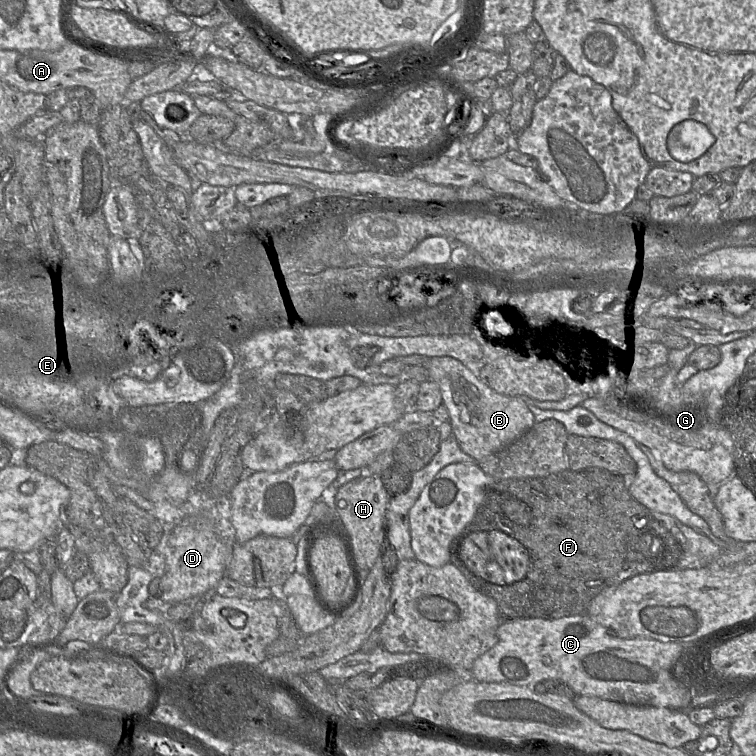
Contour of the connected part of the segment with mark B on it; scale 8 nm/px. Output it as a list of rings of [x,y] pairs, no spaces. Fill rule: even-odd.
[[[450,356],[427,357],[428,378],[440,388],[442,403],[447,408],[461,450],[482,461],[505,449],[535,425],[535,417],[519,396],[497,393],[475,376],[461,361]]]

